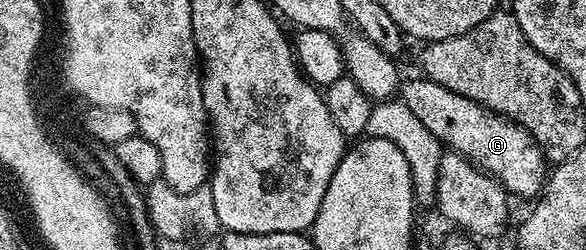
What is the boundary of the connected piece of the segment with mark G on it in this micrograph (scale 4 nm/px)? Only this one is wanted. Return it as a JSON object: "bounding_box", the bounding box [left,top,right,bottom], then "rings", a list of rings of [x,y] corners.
{"bounding_box":[399,76,547,198],"rings":[[[418,76],[417,85],[407,80],[400,86],[399,99],[415,111],[423,122],[423,127],[435,135],[442,146],[465,157],[497,182],[506,194],[517,197],[536,198],[544,190],[547,180],[547,162],[537,141],[526,129],[484,109],[471,99],[430,81],[428,77]]]}

